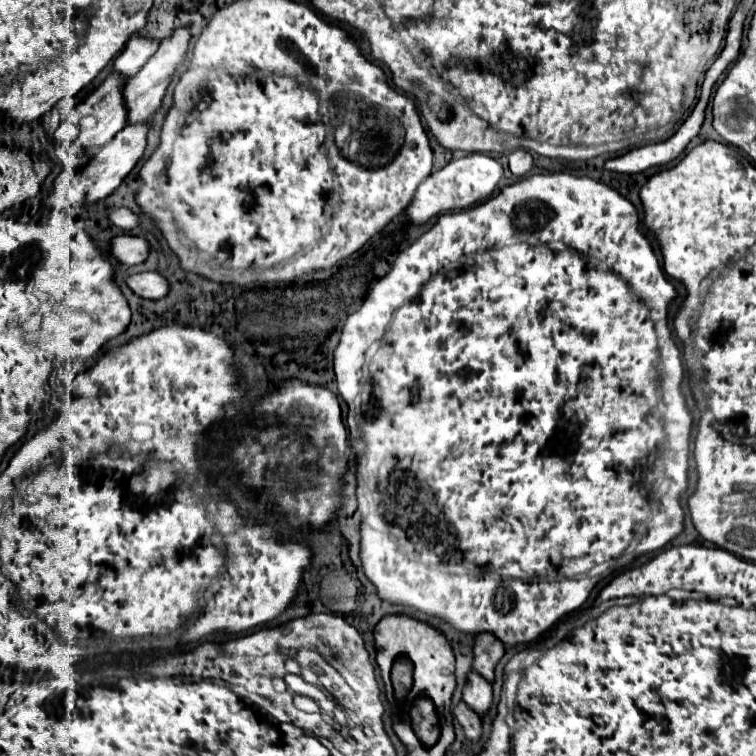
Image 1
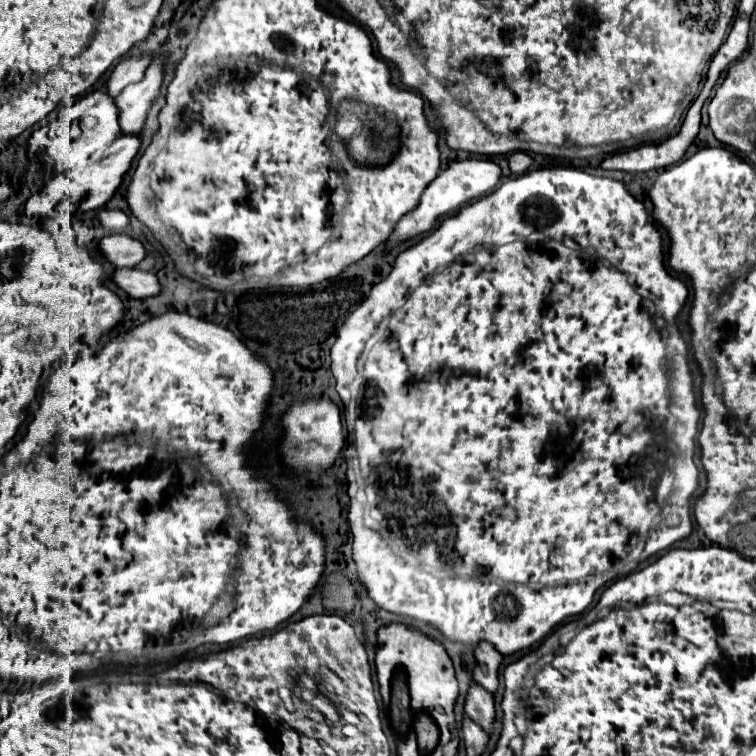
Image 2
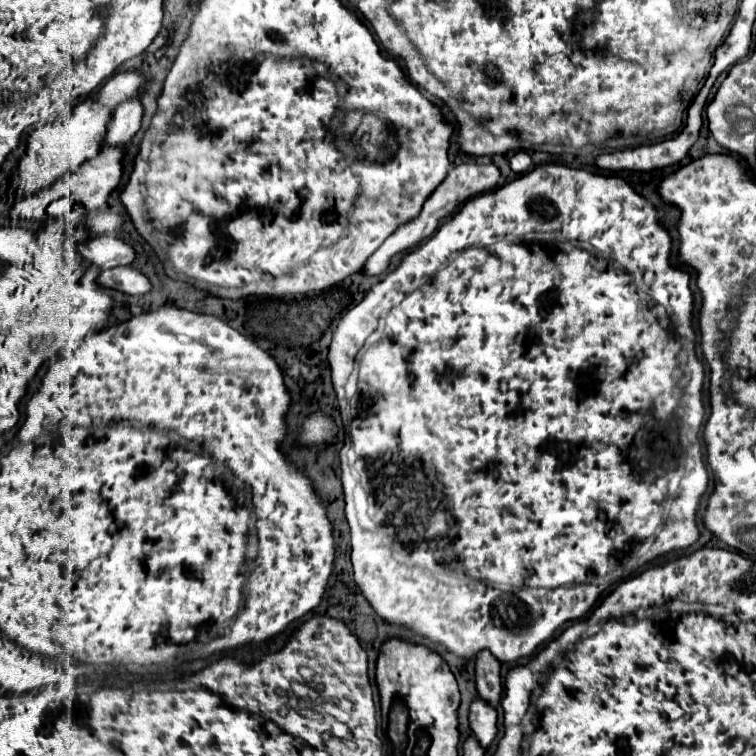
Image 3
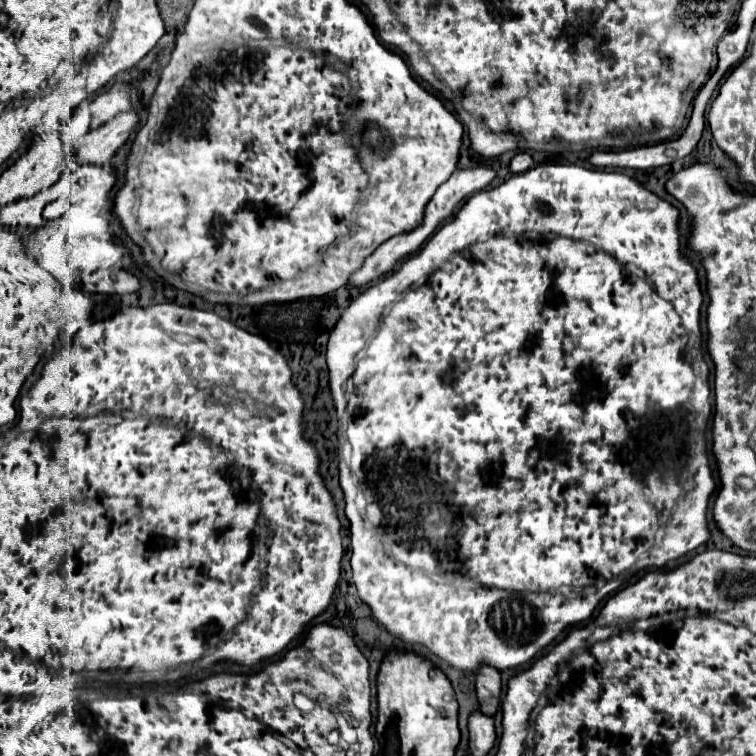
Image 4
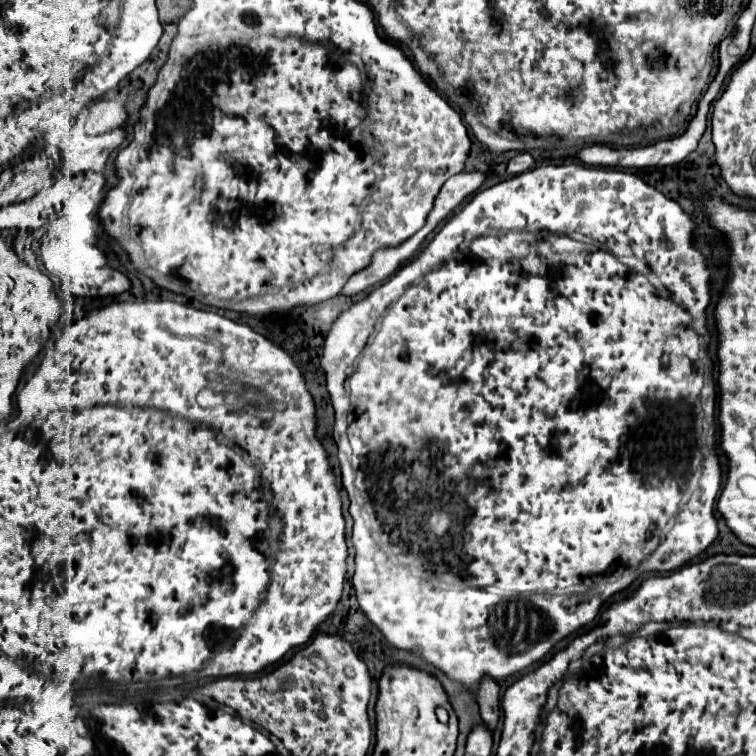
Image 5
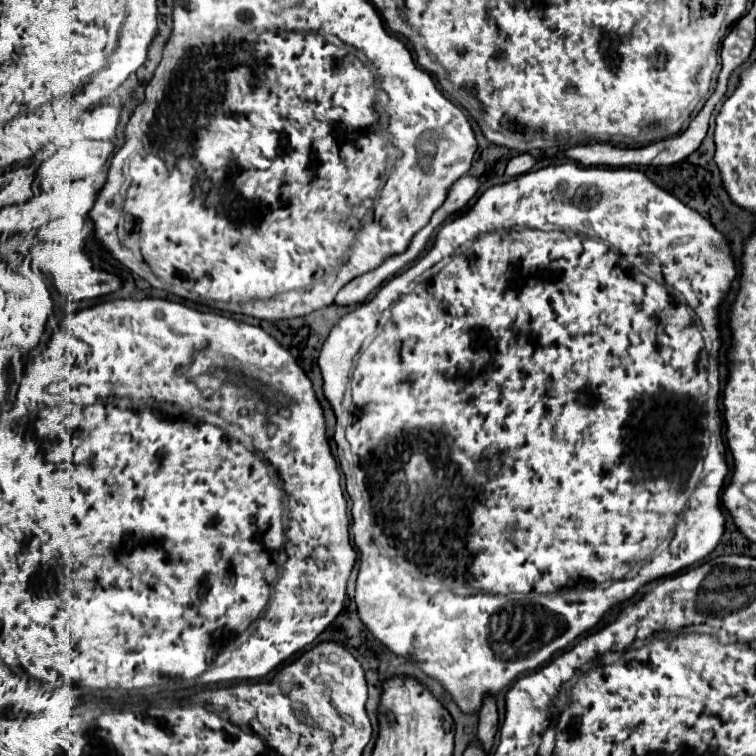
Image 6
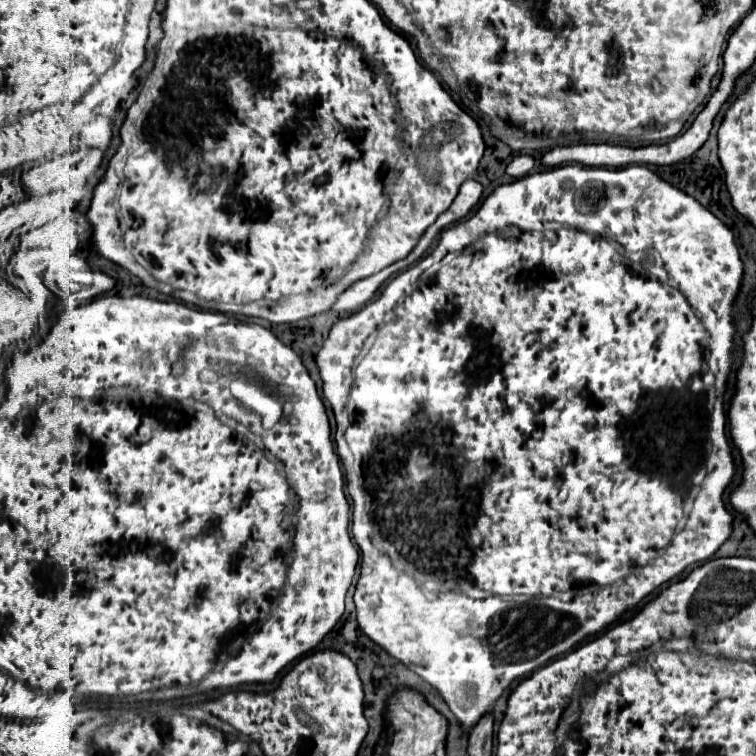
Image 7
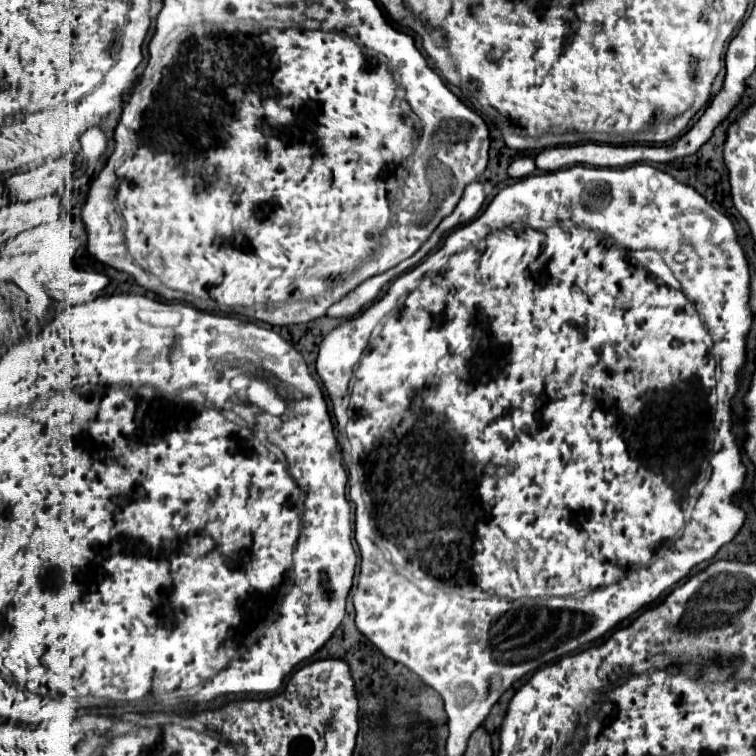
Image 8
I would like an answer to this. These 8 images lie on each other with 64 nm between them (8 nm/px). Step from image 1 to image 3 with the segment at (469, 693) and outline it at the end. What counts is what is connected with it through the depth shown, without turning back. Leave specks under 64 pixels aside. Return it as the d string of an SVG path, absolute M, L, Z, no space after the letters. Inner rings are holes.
M480 696L470 704L470 730L486 748L496 736L496 710L490 704L484 704Z

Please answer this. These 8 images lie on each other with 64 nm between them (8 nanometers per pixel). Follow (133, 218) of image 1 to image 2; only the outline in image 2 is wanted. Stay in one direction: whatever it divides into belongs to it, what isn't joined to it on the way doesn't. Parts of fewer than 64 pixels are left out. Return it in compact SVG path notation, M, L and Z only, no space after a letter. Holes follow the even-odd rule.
M102 210L100 222L104 228L108 228L112 232L120 232L122 228L128 226L128 216L122 210Z

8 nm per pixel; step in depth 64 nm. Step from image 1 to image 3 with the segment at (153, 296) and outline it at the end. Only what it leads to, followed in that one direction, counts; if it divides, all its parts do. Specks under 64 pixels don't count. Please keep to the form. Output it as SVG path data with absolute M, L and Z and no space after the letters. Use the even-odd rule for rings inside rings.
M120 266L120 268L110 268L104 270L98 278L98 282L106 288L116 288L132 296L144 296L152 290L150 280L140 272L130 266Z

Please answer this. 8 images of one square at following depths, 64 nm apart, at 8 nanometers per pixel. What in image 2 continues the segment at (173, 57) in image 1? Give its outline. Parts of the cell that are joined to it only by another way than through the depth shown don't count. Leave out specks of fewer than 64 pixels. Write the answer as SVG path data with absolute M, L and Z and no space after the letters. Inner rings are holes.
M156 54L144 72L144 80L128 84L120 96L116 96L116 106L120 110L120 130L122 134L136 134L146 122L146 114L160 94L164 80L166 54Z

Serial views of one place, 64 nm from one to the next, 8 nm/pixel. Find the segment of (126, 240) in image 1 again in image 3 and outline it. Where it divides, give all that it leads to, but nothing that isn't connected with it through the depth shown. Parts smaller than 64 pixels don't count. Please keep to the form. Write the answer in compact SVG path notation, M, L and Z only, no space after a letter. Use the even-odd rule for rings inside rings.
M114 234L96 236L96 238L88 240L80 248L80 254L88 262L92 262L104 270L114 268L114 266L130 266L136 260L136 250L128 242L124 242L122 238L118 238Z

